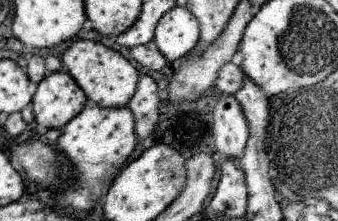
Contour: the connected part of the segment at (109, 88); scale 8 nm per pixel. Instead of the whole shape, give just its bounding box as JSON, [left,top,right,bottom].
[60,38,139,108]

